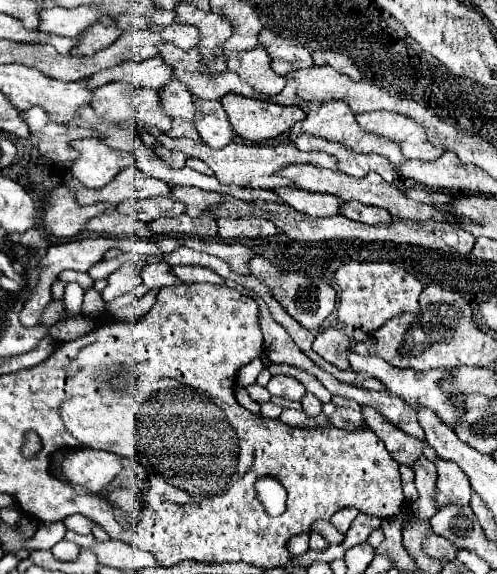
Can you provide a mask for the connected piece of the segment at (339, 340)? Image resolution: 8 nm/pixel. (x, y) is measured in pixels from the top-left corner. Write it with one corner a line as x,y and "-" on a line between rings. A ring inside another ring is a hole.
325,329
313,341
313,351
339,369
351,369
347,361
349,349
351,349
351,339
339,329

